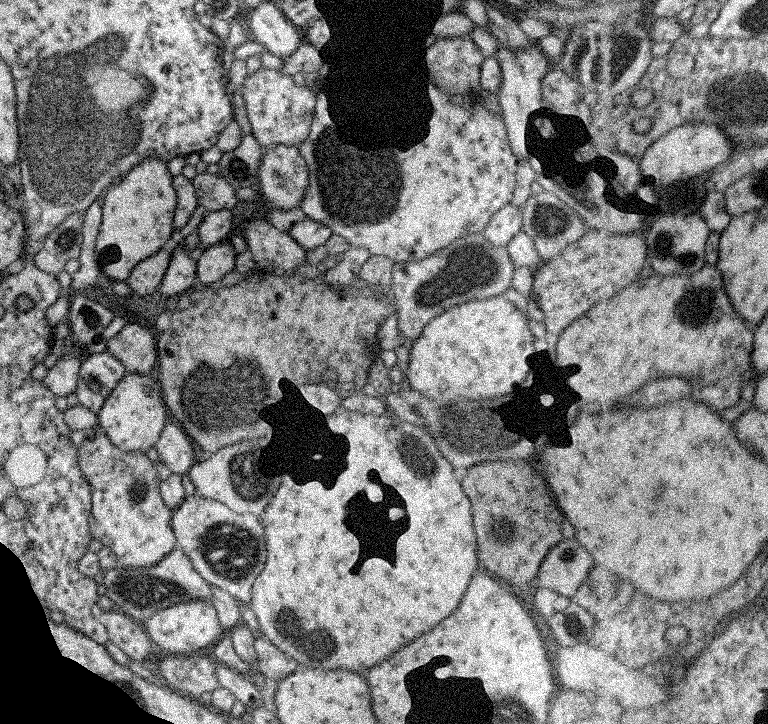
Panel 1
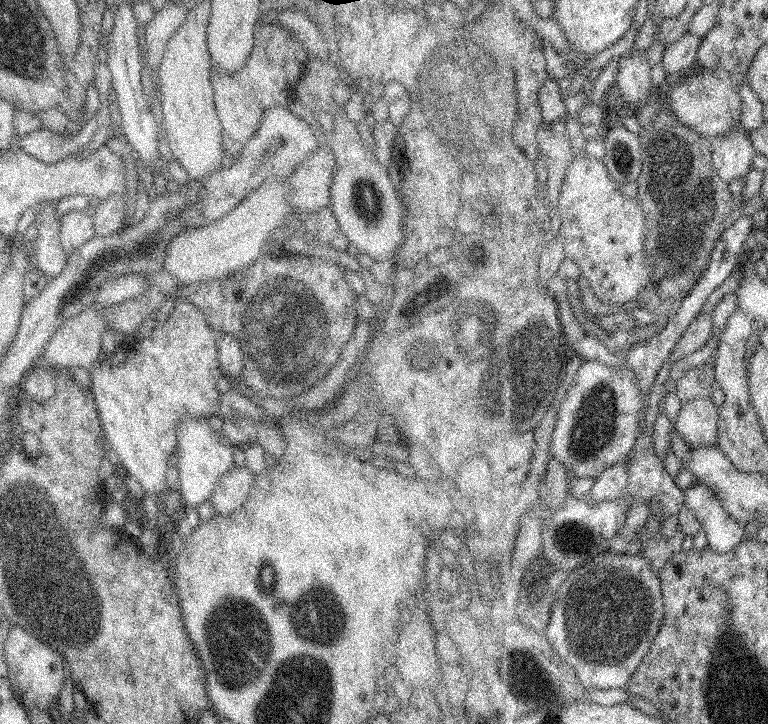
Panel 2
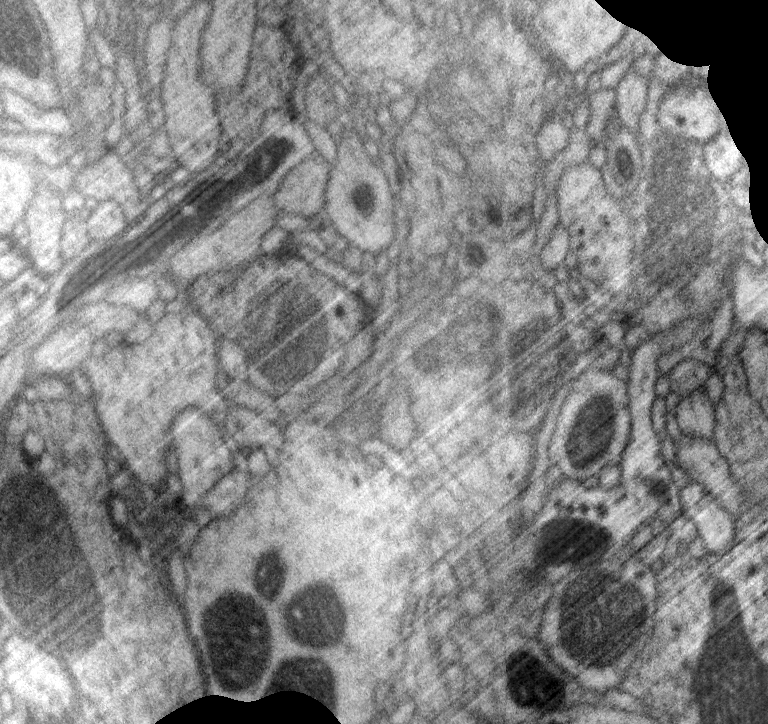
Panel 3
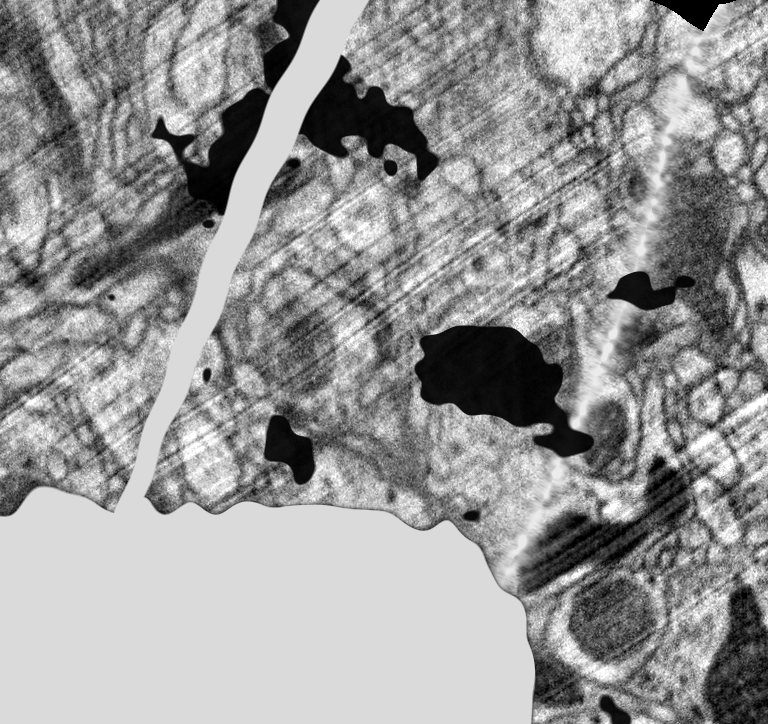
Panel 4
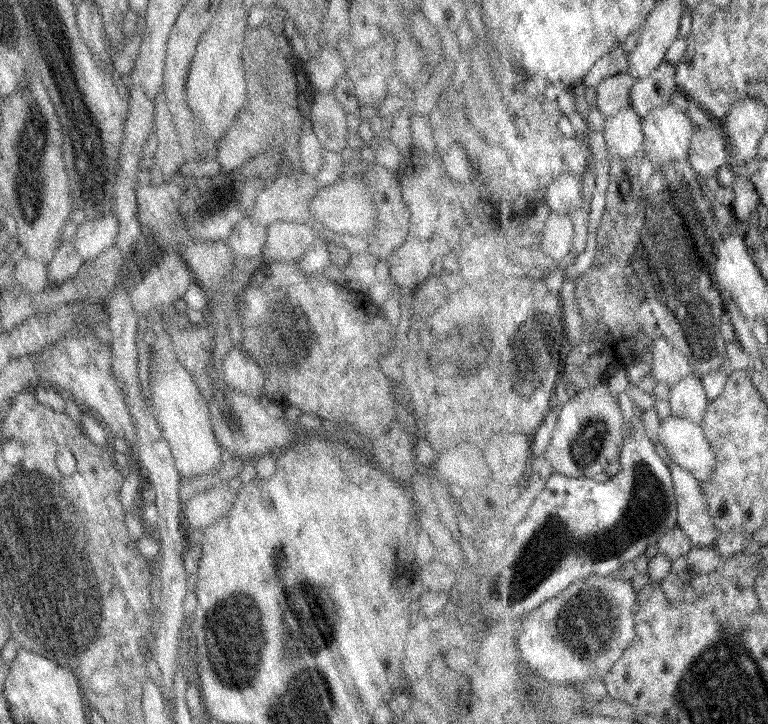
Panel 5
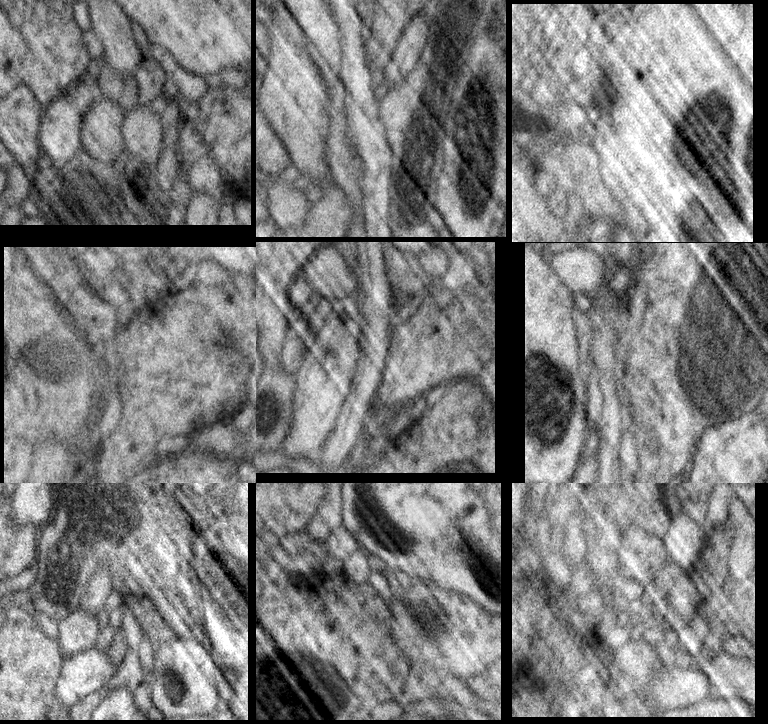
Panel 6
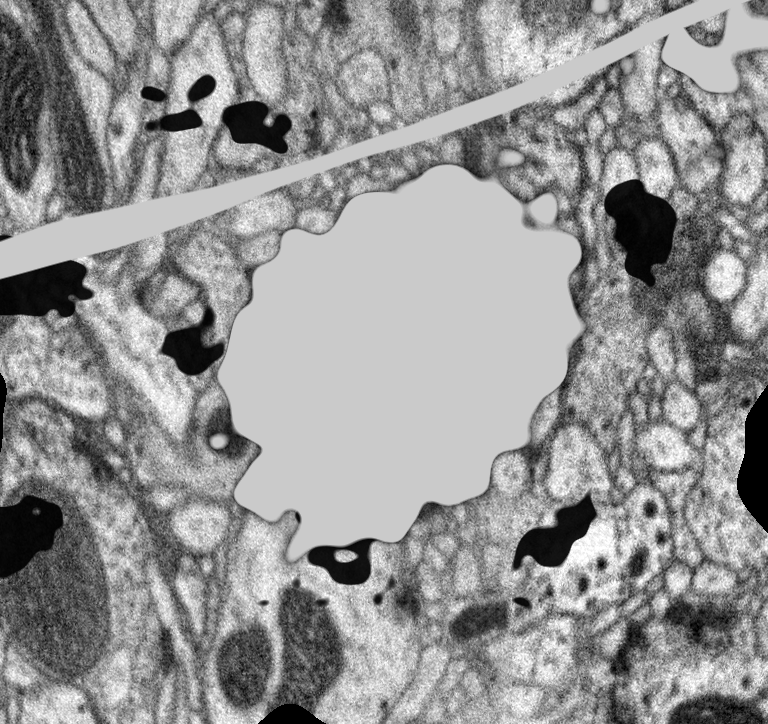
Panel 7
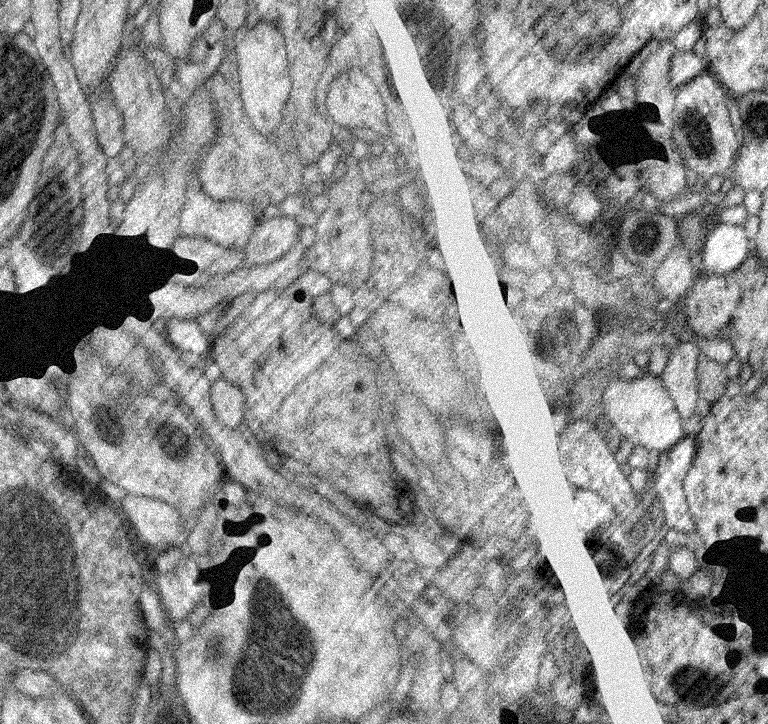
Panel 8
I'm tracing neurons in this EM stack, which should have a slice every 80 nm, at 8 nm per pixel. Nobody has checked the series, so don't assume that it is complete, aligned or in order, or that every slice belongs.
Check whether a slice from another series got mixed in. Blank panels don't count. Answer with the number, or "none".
1

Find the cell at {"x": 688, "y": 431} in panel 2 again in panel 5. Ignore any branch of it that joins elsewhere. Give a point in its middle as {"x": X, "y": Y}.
{"x": 688, "y": 398}

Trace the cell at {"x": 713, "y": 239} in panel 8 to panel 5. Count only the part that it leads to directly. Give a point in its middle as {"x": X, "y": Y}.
{"x": 733, "y": 266}

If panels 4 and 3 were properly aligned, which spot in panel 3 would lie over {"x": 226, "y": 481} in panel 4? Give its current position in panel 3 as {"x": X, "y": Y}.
{"x": 215, "y": 467}

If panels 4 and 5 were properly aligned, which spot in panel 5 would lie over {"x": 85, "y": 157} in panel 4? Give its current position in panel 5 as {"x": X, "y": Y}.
{"x": 105, "y": 156}

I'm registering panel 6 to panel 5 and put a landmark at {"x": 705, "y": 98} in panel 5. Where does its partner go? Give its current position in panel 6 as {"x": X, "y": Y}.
{"x": 56, "y": 81}

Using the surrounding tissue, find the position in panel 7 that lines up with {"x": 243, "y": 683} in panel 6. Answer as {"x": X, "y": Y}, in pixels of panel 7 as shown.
{"x": 522, "y": 464}

